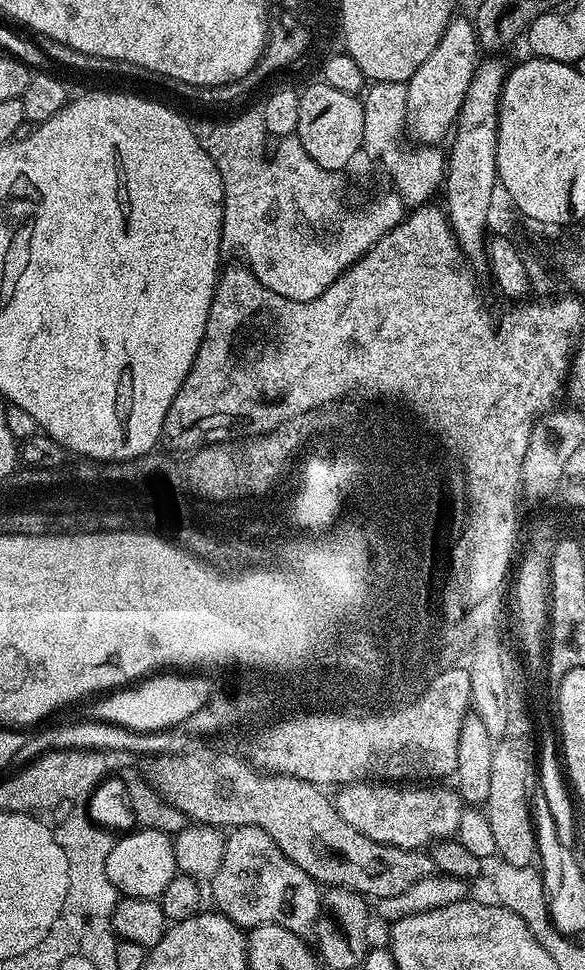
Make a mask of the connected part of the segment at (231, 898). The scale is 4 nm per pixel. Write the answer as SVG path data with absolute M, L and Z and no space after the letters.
M258 826L233 828L224 836L222 866L210 882L210 900L220 915L228 916L245 930L260 924L282 926L294 934L307 937L315 929L322 911L322 888L306 874Z

